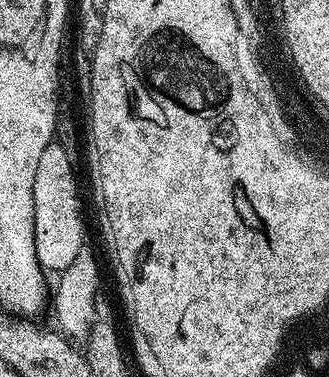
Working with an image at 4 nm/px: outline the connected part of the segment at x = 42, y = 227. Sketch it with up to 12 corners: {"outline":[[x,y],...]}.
{"outline":[[60,142],[39,154],[33,242],[59,274],[83,250],[75,160]]}

